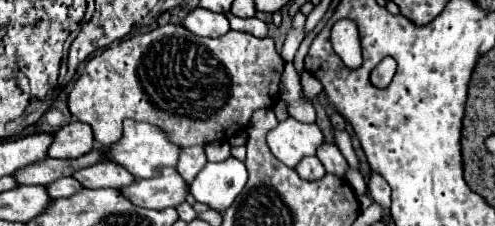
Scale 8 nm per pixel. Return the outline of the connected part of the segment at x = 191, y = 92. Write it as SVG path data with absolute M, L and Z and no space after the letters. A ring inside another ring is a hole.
M167 24L147 34L115 42L101 54L95 54L69 92L67 106L79 122L91 124L93 136L101 146L111 146L121 138L123 120L127 118L159 126L169 140L183 148L195 144L205 146L215 140L229 140L249 126L255 110L273 108L277 104L283 66L285 62L277 54L271 38L255 38L235 30L219 38L201 38L187 32L181 24Z

